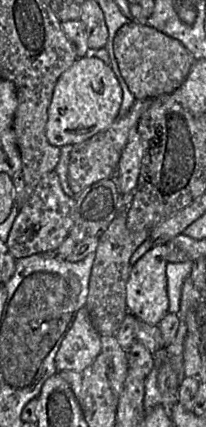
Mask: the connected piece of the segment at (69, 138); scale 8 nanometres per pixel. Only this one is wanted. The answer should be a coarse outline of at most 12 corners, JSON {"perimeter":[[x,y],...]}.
{"perimeter":[[79,57],[55,85],[49,143],[89,139],[117,119],[111,66]]}

